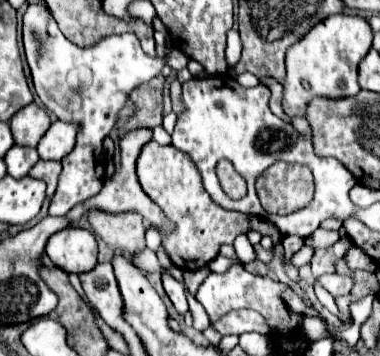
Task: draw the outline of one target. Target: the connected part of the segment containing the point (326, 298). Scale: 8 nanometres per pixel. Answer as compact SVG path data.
M316 280L314 283L314 290L318 300L326 309L328 309L332 314L336 315L342 322L352 322L351 316L345 315L339 311L334 297L325 289L322 289L322 286L318 282L318 280Z

